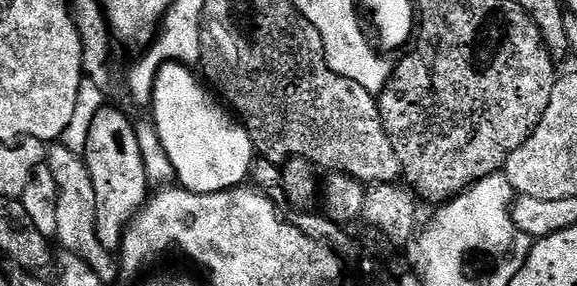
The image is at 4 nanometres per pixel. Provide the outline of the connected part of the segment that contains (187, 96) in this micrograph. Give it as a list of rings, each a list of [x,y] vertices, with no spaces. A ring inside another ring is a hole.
[[[168,61],[157,72],[149,107],[157,136],[182,189],[195,194],[216,194],[242,187],[257,157],[255,146],[242,121],[211,99],[212,91],[195,79],[193,71],[190,65]]]

